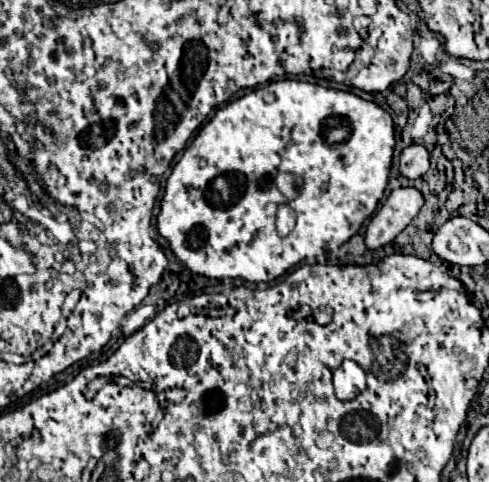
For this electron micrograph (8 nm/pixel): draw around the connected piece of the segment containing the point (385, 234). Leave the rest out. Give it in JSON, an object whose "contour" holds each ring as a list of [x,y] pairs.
{"contour":[[[414,187],[392,191],[366,227],[366,247],[370,251],[376,251],[388,245],[418,215],[422,205],[424,199]]]}

